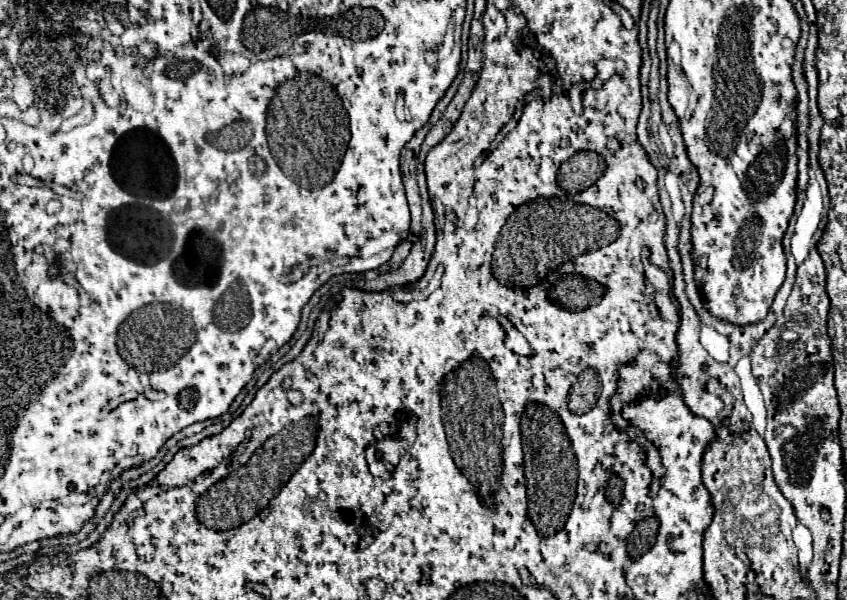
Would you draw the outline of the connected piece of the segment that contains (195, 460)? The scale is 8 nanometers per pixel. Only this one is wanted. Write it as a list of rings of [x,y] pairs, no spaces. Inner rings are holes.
[[[233,424],[224,428],[220,434],[204,438],[196,446],[182,448],[174,454],[170,464],[156,476],[158,486],[182,488],[196,484],[196,478],[212,472],[218,464],[228,460],[236,446],[245,440],[244,430],[236,430]]]

